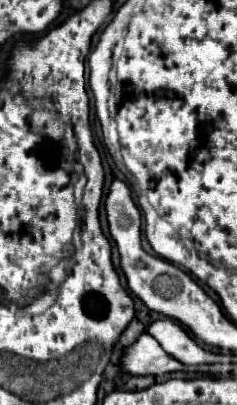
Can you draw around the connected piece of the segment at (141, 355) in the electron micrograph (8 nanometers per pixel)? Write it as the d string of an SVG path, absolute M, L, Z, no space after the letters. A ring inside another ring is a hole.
M147 332L139 336L139 340L129 346L125 350L123 356L123 370L127 374L139 374L139 376L157 376L157 374L167 374L167 372L177 372L177 370L187 370L187 372L195 372L195 370L209 370L203 366L185 366L179 360L175 360L173 356L169 356L161 344L157 344L157 340L153 336L149 336Z

